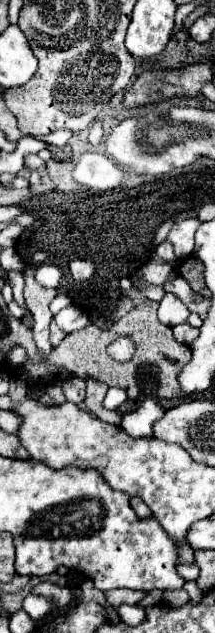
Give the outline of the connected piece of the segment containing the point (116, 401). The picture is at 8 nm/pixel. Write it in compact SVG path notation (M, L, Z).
M111 387L111 389L107 391L105 399L103 399L103 407L105 407L105 409L117 409L117 407L121 407L125 401L127 401L127 393L125 393L123 389L119 389L119 387Z

